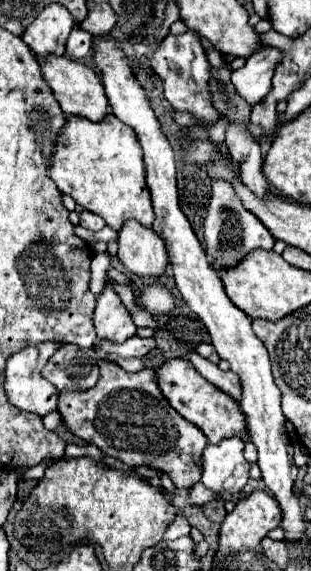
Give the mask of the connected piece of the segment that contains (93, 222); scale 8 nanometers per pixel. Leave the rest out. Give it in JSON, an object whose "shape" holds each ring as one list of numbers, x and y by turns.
{"shape":[[83,210,83,212,81,212,81,218,79,218,79,226,87,228,87,230,91,230,91,232,97,232,97,230,101,230,101,228,105,226,105,222,103,222,101,216]]}

